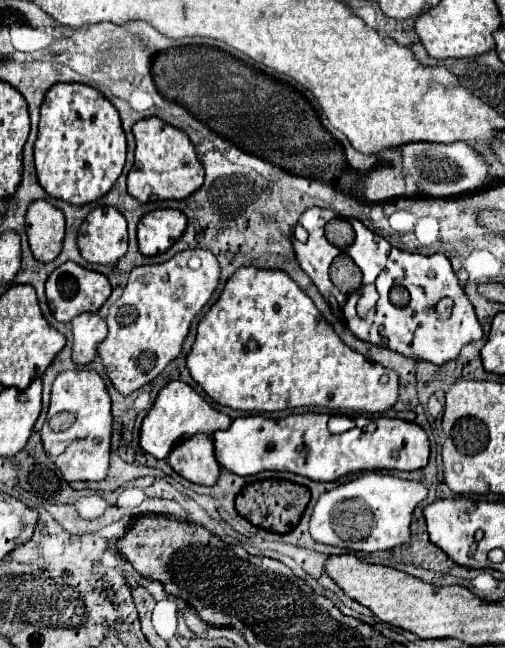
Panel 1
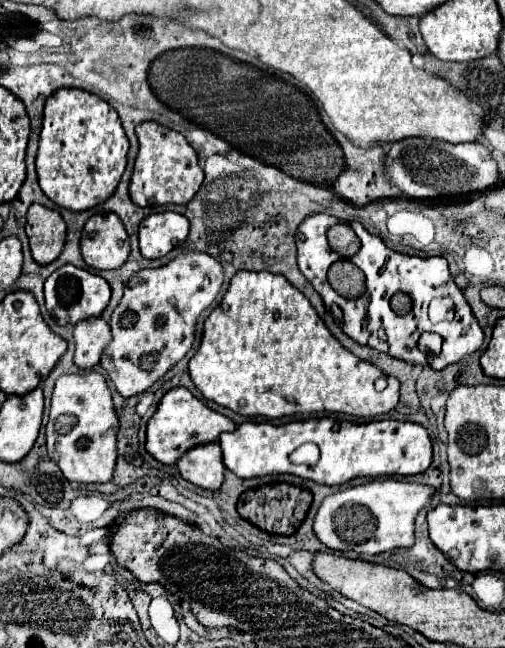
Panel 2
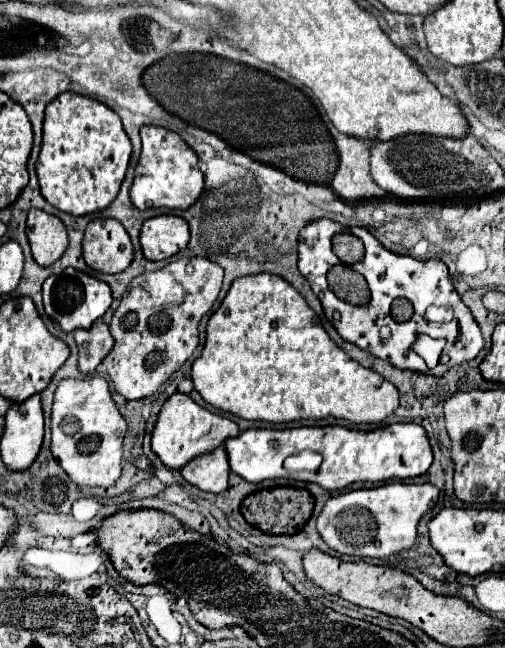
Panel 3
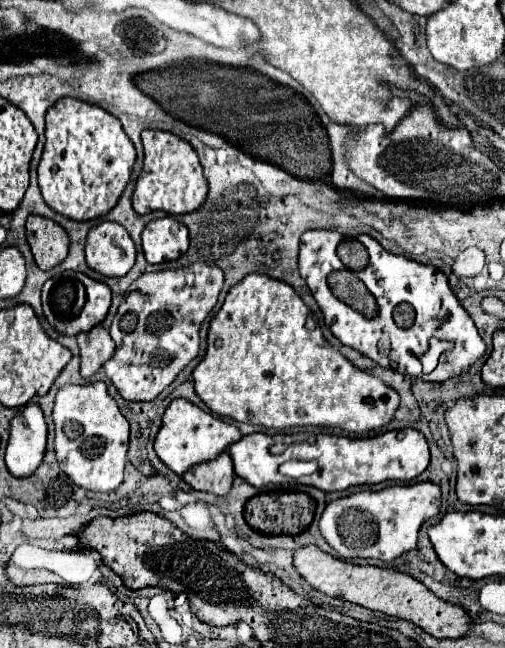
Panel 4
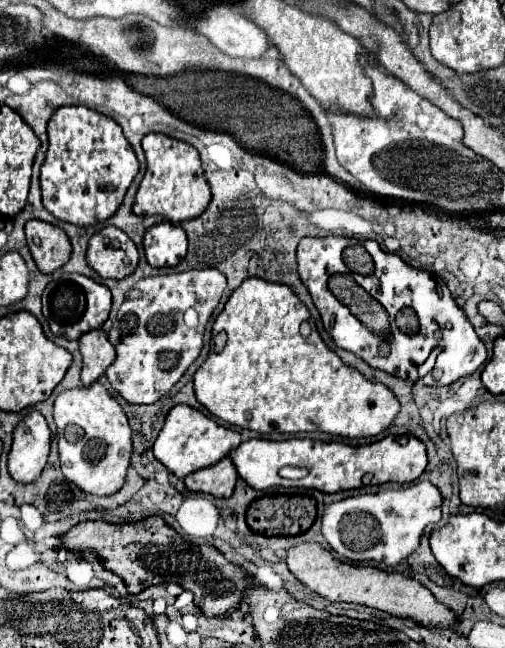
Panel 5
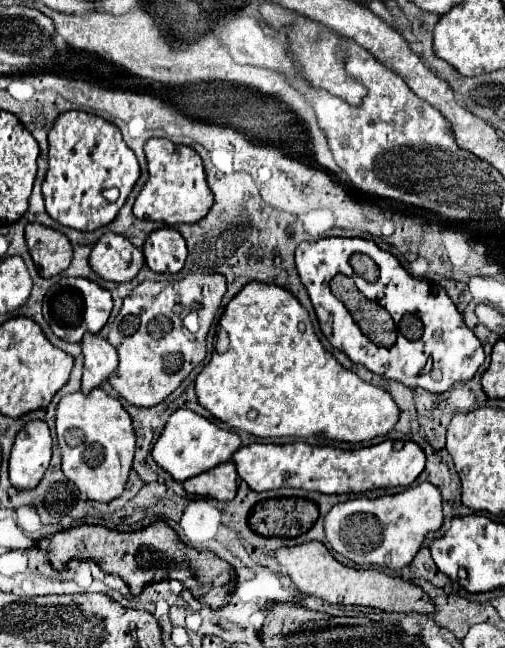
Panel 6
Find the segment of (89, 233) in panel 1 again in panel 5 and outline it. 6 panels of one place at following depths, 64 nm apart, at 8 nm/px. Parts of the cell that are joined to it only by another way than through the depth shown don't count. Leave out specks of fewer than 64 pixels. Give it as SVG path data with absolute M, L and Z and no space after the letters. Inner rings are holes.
M104 226L88 240L86 260L102 278L126 278L138 266L138 248L116 226Z

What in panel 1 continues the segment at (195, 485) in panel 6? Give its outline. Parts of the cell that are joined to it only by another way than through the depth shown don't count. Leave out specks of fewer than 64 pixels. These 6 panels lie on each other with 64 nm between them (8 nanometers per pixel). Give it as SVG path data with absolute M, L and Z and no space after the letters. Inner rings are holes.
M190 436L182 440L168 454L168 464L182 478L204 486L212 486L220 474L210 436Z

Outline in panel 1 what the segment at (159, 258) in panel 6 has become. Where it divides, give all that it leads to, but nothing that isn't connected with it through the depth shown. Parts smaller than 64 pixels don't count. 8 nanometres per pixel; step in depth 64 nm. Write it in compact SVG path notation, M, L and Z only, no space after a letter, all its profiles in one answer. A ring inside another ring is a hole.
M160 208L144 214L138 224L138 248L144 256L166 252L186 230L186 216L176 208Z

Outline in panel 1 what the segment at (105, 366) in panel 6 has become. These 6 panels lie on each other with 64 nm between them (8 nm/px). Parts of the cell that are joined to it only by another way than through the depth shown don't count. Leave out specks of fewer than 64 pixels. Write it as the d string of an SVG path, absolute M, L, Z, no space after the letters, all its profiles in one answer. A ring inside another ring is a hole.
M80 314L72 320L72 332L74 332L74 348L72 348L72 360L78 366L90 364L96 358L96 348L108 334L106 322L98 314Z

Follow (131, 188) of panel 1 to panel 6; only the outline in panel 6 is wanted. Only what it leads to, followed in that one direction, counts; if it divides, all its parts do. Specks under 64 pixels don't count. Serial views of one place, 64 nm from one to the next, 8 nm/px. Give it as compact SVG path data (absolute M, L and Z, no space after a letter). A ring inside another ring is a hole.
M150 138L144 144L144 152L148 160L148 180L134 202L136 218L156 220L168 226L194 224L196 220L202 220L204 214L208 214L212 208L214 196L206 184L202 158L198 152L190 146L174 144L166 138Z

